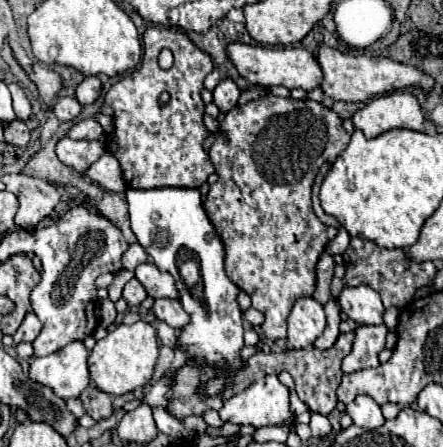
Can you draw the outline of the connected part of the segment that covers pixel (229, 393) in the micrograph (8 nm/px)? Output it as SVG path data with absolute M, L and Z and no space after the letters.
M341 333L337 345L333 345L327 351L319 351L319 349L291 349L291 351L283 351L283 353L255 353L247 365L237 373L235 381L229 385L229 389L225 391L225 399L231 399L233 395L245 391L245 387L251 387L257 379L263 379L265 375L277 375L281 371L289 371L293 381L295 381L295 391L299 395L301 401L305 401L309 405L311 411L317 411L321 415L329 415L335 409L337 403L337 387L341 385L341 361L345 355L349 355L353 345L353 333Z

